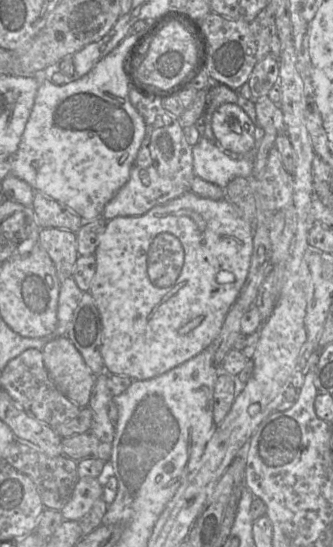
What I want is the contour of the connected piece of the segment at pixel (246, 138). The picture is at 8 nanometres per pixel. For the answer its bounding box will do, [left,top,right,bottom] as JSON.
[211,105,259,154]

